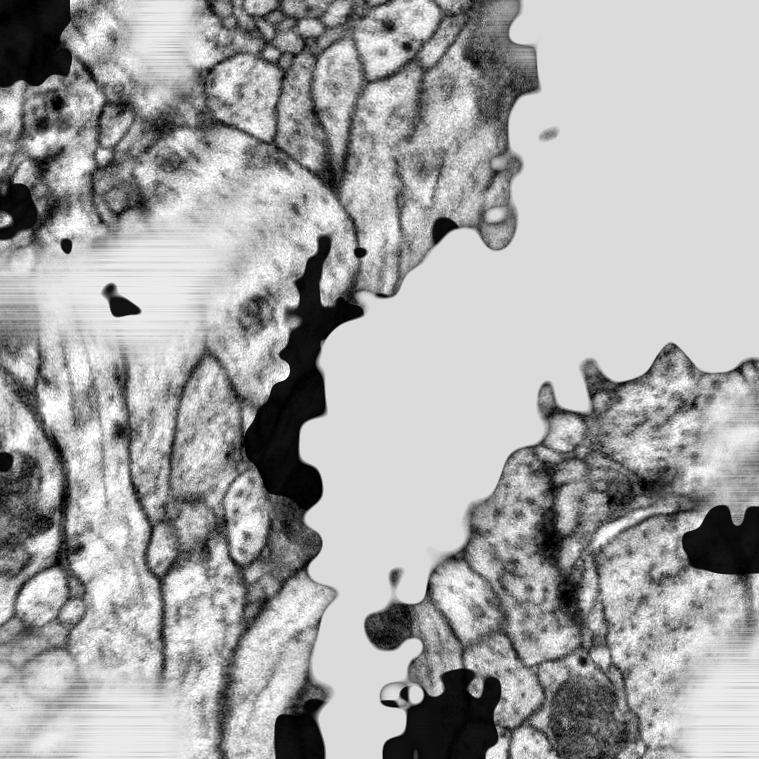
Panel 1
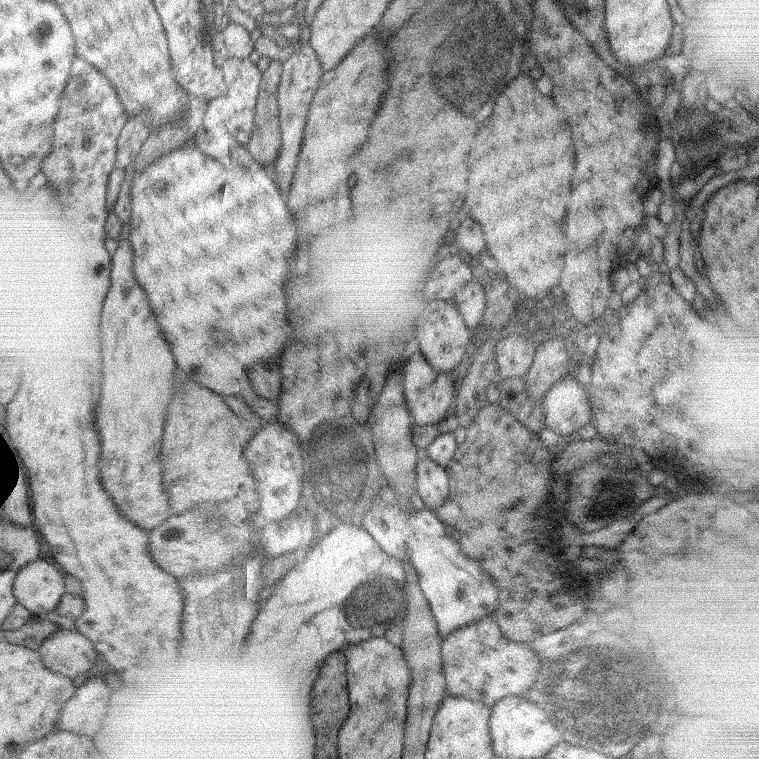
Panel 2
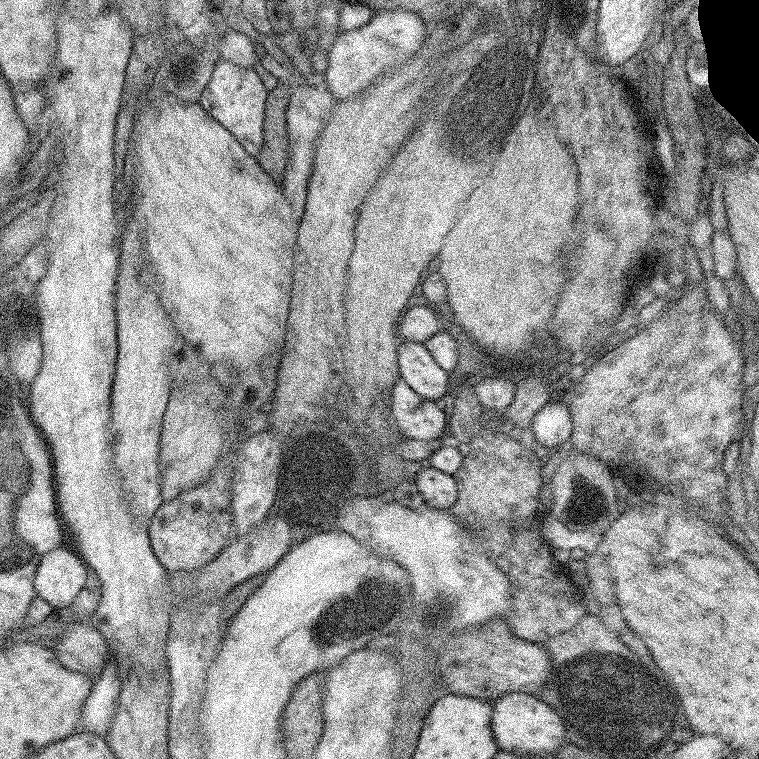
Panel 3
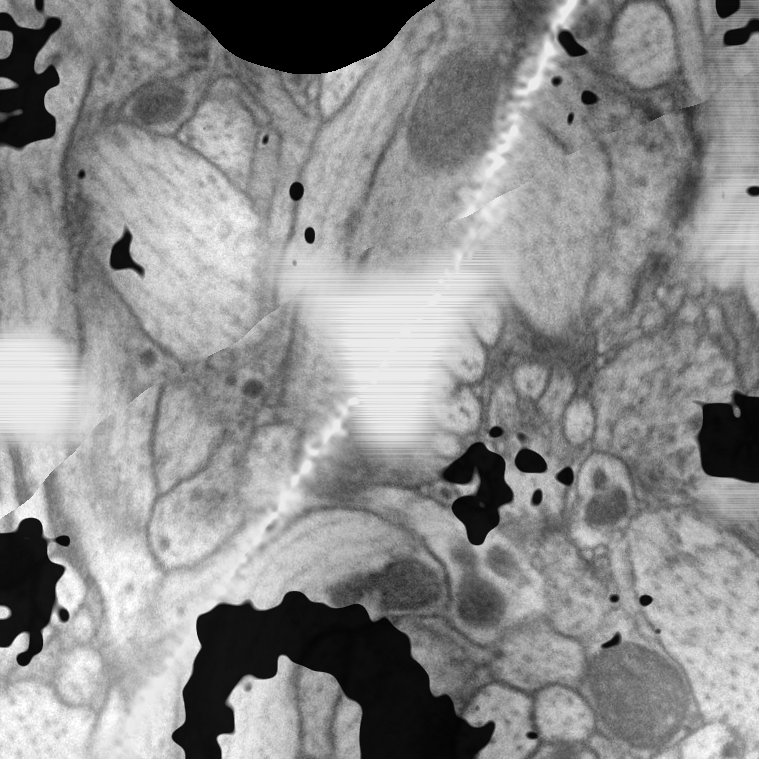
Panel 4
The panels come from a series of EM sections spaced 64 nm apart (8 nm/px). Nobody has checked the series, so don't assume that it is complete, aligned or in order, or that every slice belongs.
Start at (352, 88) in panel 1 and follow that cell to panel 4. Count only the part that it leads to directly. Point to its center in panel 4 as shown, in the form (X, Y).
(197, 517)

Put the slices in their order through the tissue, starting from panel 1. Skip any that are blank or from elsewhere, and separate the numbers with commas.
1, 2, 3, 4

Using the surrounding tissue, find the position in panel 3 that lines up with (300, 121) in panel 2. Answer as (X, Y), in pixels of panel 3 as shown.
(312, 147)

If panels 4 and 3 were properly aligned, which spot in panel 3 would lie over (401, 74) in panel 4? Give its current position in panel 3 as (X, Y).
(441, 65)

